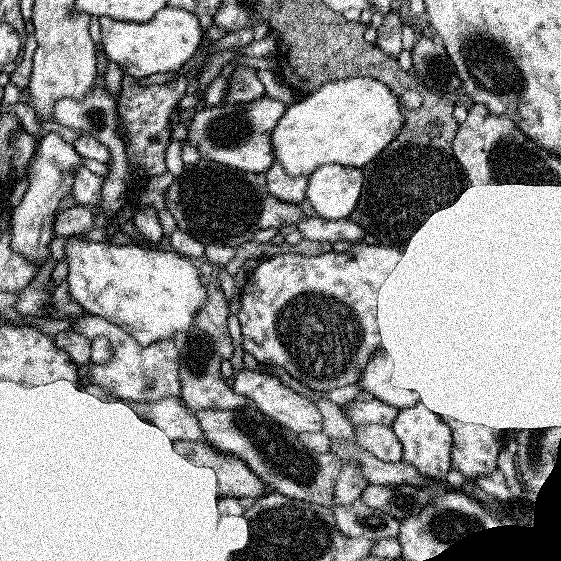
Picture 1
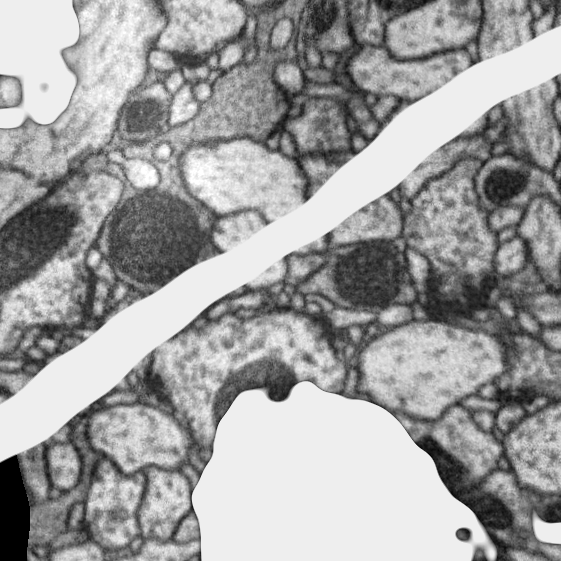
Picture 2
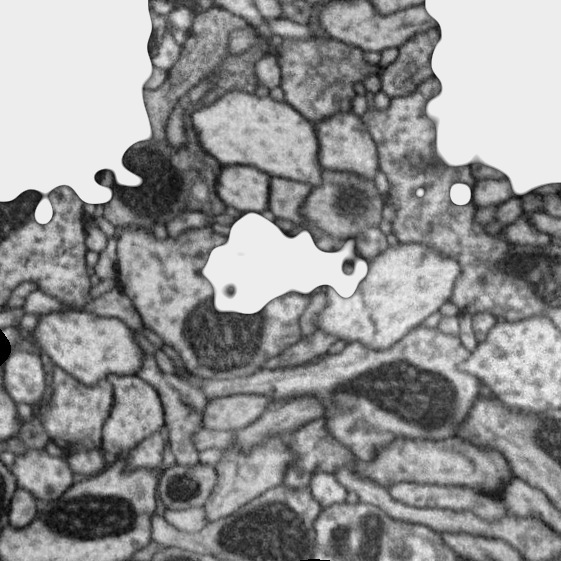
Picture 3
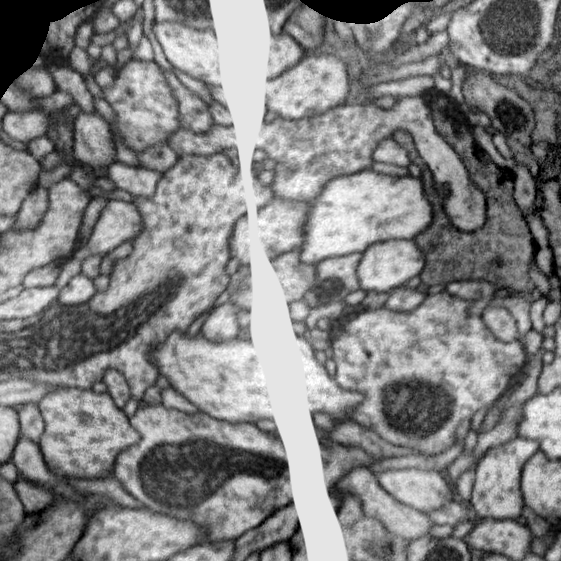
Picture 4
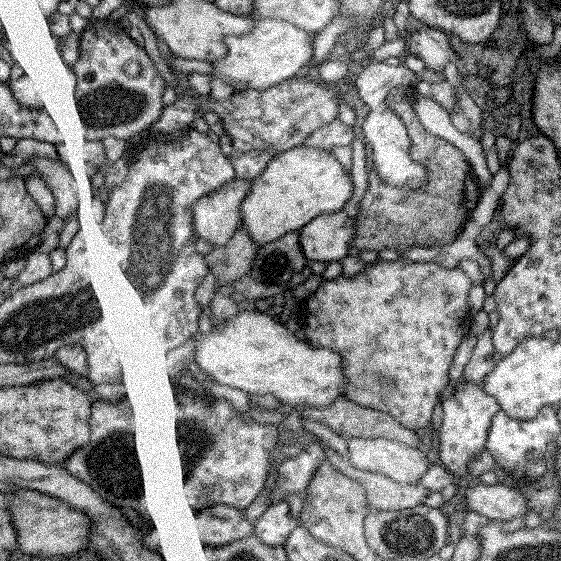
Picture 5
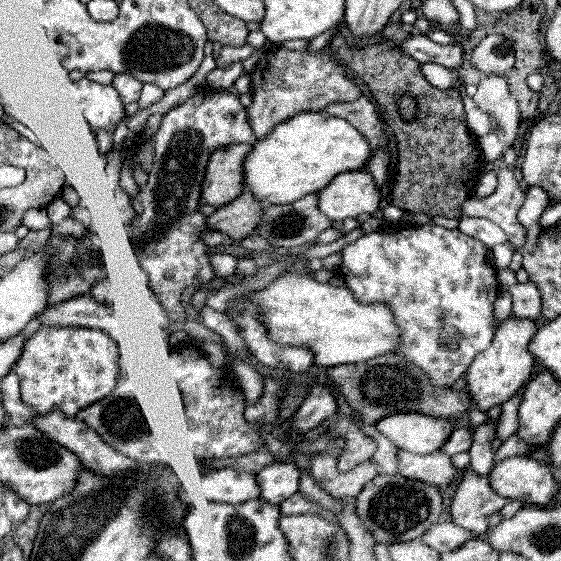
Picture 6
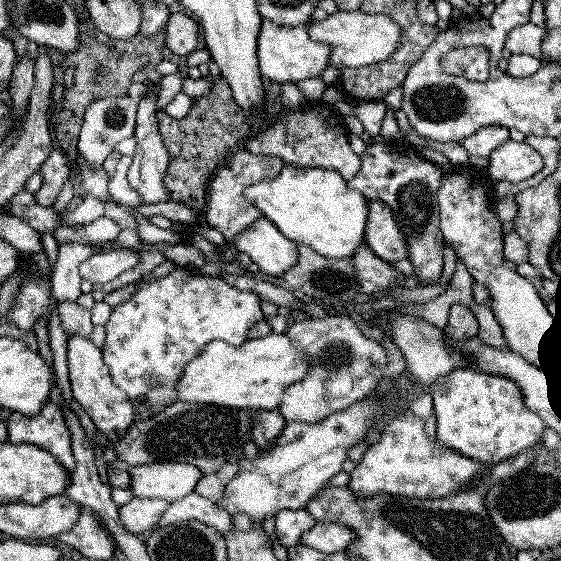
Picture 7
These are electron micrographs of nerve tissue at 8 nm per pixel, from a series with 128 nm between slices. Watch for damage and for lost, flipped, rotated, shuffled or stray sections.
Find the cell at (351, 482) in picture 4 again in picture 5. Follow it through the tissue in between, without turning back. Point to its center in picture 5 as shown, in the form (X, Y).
(384, 494)

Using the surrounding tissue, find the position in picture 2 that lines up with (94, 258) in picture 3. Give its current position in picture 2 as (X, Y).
(99, 305)

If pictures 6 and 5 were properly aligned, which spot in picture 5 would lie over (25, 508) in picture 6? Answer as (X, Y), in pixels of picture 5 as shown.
(20, 559)

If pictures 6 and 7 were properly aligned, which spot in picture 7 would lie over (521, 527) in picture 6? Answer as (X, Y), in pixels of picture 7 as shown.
(58, 559)

